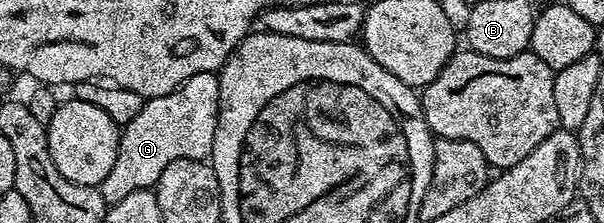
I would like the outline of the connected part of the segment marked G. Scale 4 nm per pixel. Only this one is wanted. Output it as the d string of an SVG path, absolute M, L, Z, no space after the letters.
M214 72L194 74L194 78L170 94L145 99L142 110L138 110L138 118L123 125L118 158L110 174L106 174L98 186L105 205L122 202L126 194L134 194L143 188L155 189L158 178L162 178L162 170L166 170L170 162L178 162L182 158L202 160L211 157L219 117L220 78Z

